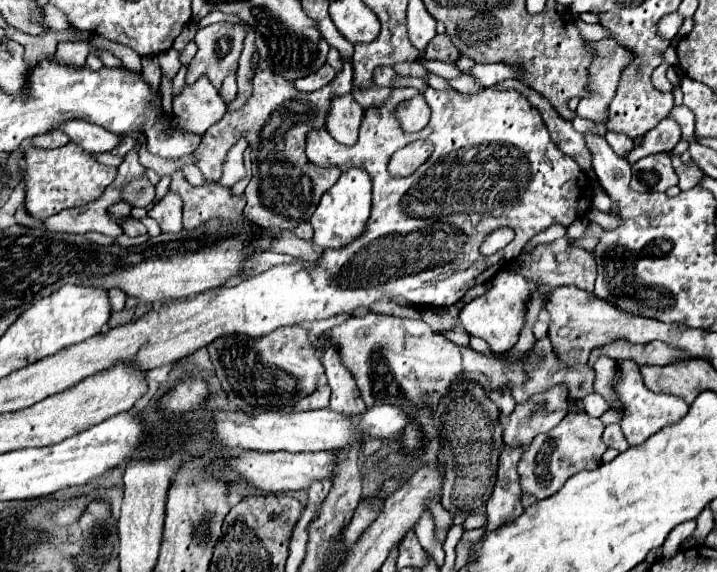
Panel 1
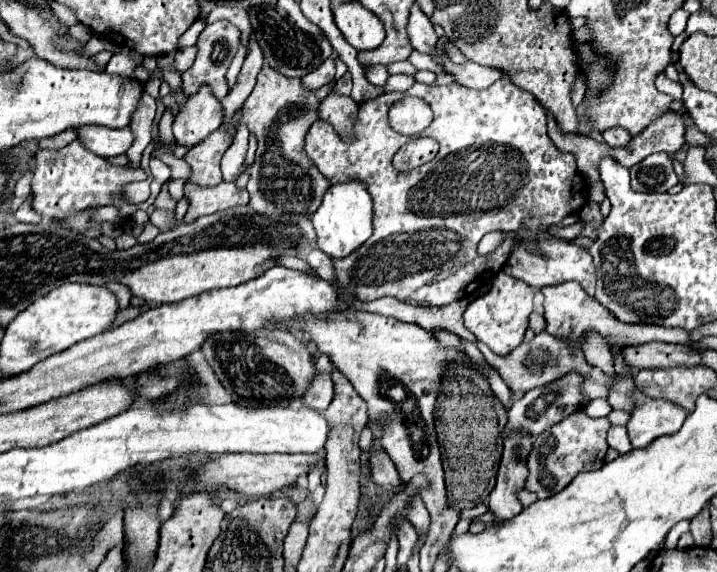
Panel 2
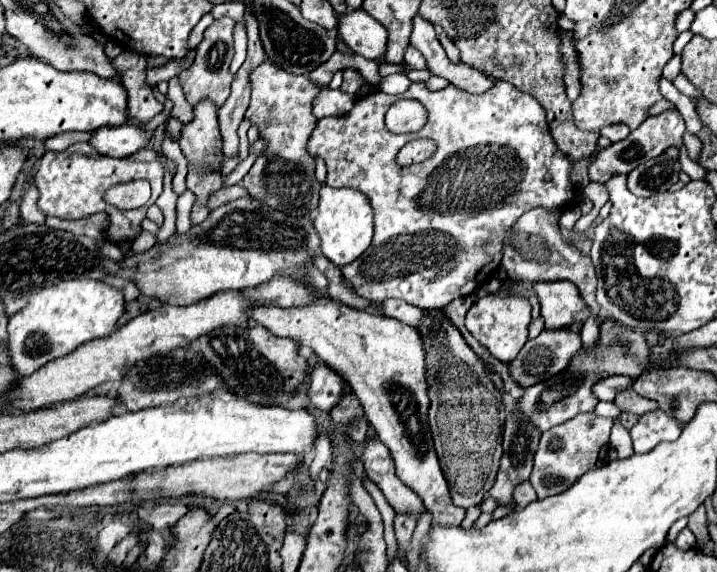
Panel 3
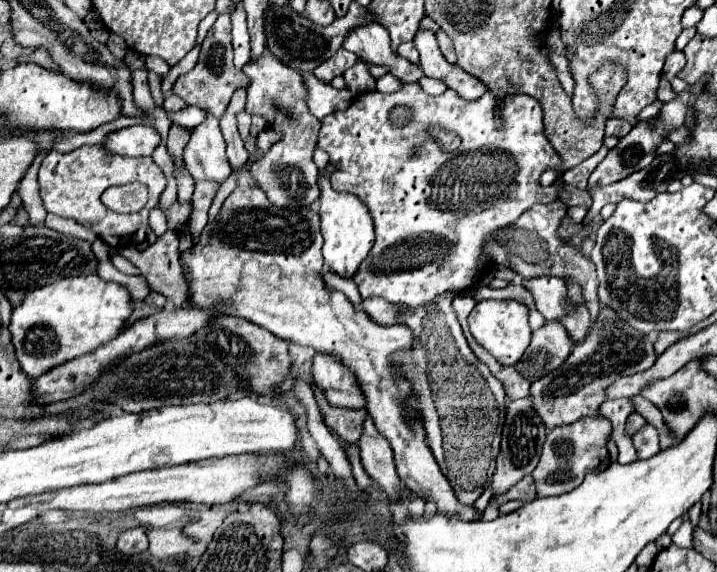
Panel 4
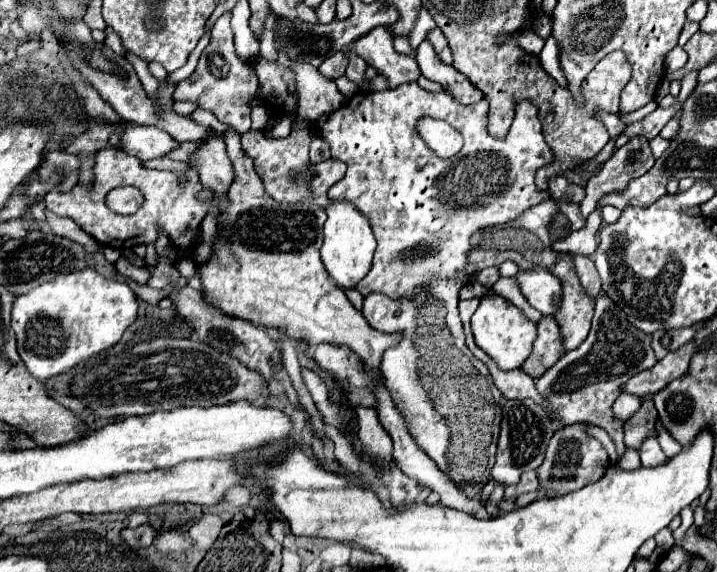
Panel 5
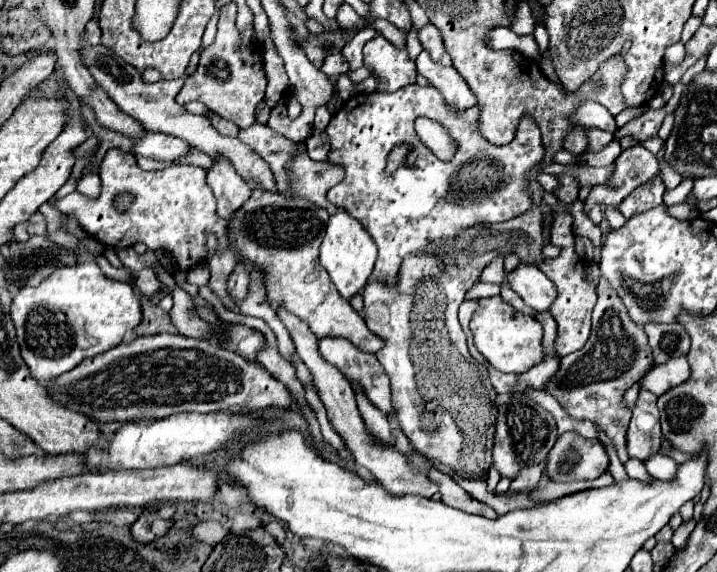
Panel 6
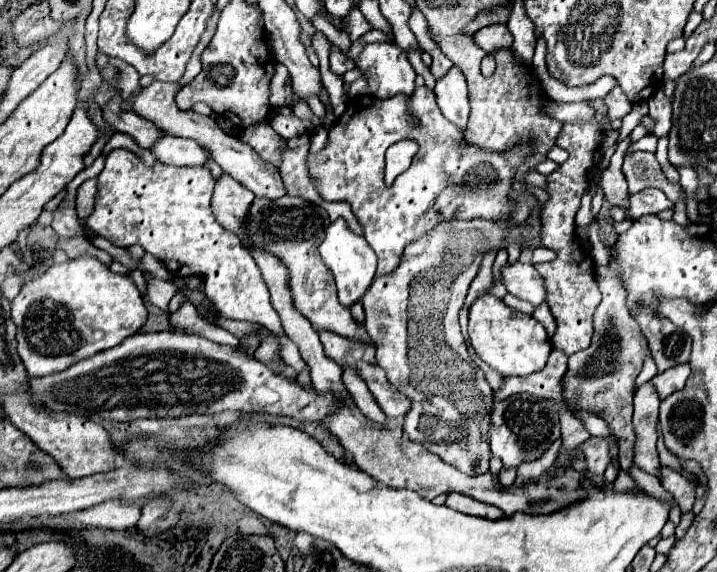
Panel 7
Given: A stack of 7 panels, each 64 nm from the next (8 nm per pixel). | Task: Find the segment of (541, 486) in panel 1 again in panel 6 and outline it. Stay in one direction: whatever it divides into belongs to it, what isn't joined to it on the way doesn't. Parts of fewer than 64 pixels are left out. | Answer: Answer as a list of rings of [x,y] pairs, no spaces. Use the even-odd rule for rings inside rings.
[[[568,432],[558,438],[552,452],[548,454],[546,474],[550,476],[552,482],[578,482],[578,480],[594,480],[600,474],[604,474],[606,468],[608,468],[608,454],[598,438],[586,440],[582,436]]]

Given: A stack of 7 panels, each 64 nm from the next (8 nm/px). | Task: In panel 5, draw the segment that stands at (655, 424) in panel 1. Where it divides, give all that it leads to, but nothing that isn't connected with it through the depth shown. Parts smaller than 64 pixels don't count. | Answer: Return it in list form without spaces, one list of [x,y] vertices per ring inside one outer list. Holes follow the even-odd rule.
[[[656,438],[644,440],[644,444],[640,448],[640,458],[642,458],[642,466],[646,466],[646,468],[656,468],[668,460],[664,456],[664,452],[660,450],[660,444]]]

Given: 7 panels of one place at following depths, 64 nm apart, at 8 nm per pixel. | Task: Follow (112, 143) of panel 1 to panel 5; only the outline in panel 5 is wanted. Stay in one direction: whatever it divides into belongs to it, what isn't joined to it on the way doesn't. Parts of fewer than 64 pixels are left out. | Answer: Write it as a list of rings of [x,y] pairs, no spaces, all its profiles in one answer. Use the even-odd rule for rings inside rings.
[[[132,124],[124,130],[122,144],[120,144],[120,148],[124,148],[124,152],[128,152],[130,156],[136,156],[140,160],[162,158],[178,146],[180,144],[172,136],[168,136],[164,130],[144,128],[138,124]]]

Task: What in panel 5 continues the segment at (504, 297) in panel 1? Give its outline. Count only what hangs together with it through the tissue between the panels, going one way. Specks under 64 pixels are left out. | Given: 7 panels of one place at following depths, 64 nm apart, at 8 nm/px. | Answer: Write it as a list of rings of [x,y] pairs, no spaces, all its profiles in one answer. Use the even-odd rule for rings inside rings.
[[[488,296],[480,300],[480,306],[472,316],[472,334],[478,348],[482,348],[496,362],[498,368],[516,370],[522,368],[524,360],[530,356],[538,330],[536,324],[530,322],[514,304],[500,296]]]

